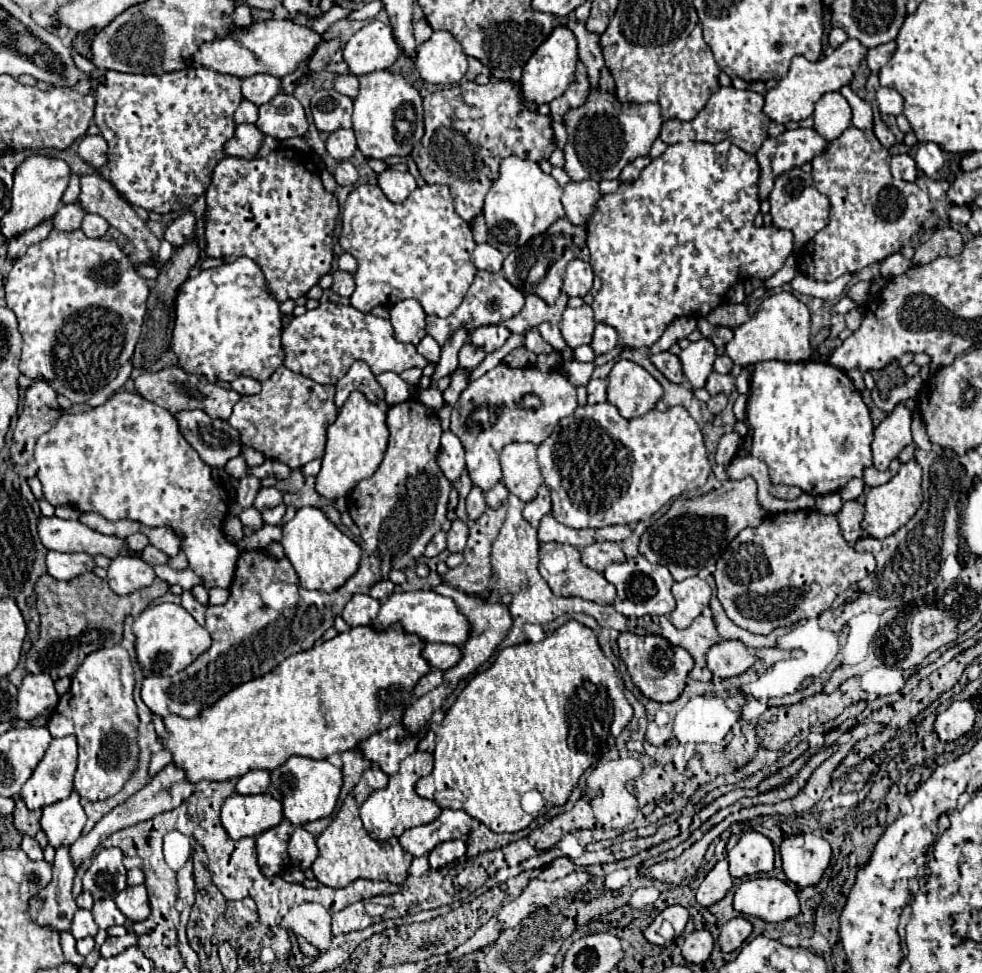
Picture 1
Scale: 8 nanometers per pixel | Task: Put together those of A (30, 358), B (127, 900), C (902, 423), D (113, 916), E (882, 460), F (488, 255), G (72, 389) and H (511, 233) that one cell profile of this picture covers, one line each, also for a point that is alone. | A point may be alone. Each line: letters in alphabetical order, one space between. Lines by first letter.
A G
B
C E
D
F
H

